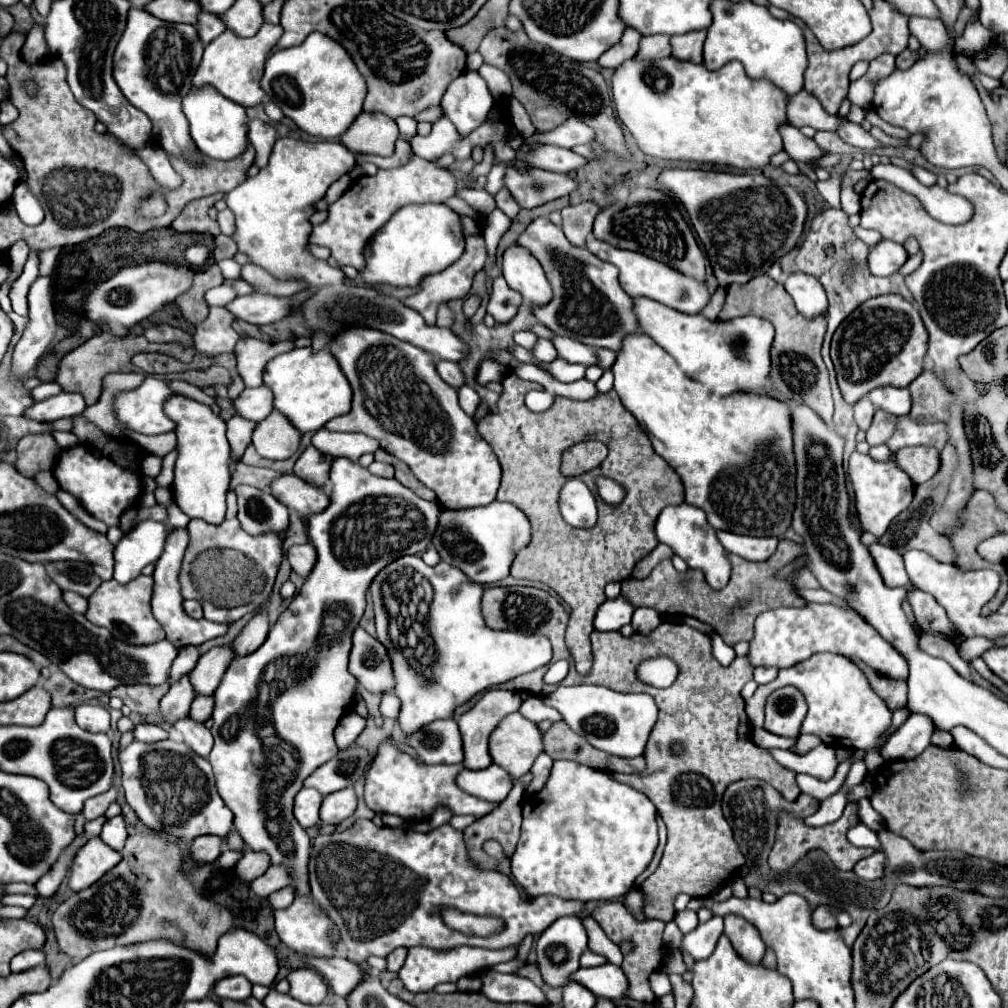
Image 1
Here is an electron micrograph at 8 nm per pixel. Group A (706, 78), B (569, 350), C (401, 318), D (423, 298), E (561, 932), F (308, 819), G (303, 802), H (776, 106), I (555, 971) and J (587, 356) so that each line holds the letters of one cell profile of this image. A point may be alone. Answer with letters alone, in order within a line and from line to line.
A H
B J
C
D
E I
F G

